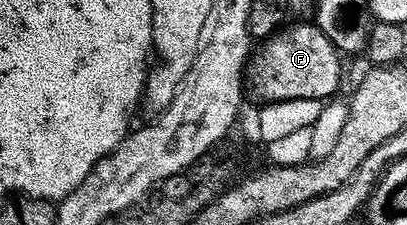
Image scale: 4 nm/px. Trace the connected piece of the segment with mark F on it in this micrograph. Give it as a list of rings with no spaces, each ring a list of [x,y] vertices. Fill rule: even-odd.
[[[314,22],[293,23],[260,42],[254,48],[245,68],[245,79],[250,90],[252,87],[256,97],[264,99],[264,104],[277,105],[293,98],[327,101],[339,87],[339,78],[343,75],[343,67],[339,64],[341,52],[335,48],[333,41],[329,41],[329,37],[325,37],[325,33],[321,33]]]

